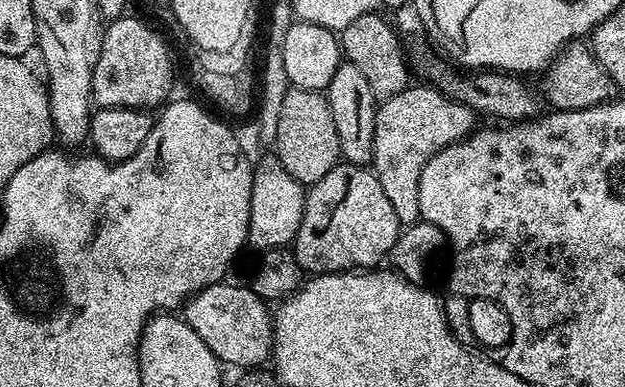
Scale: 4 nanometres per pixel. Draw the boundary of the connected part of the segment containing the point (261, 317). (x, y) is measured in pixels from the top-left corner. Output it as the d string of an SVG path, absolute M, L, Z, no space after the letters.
M222 280L214 286L200 290L184 303L183 319L195 330L199 339L207 344L207 348L217 357L217 361L229 366L245 366L241 368L261 368L270 361L273 352L273 314L264 298L259 297L248 285L236 286L230 280Z

